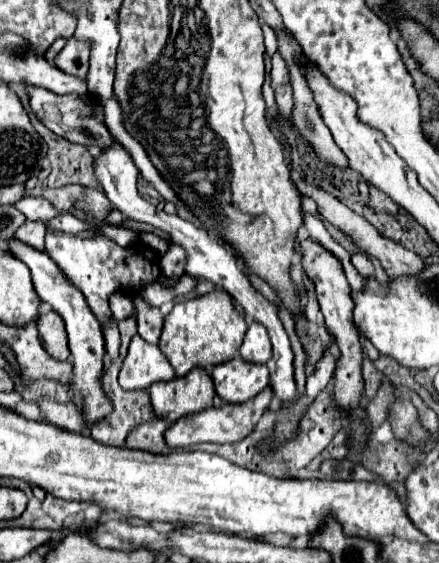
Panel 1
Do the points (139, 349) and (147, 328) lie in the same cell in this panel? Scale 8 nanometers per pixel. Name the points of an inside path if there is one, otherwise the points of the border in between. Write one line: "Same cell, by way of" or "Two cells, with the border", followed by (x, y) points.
Two cells, with the border (137, 333), (144, 340), (146, 340), (146, 342), (158, 345)

